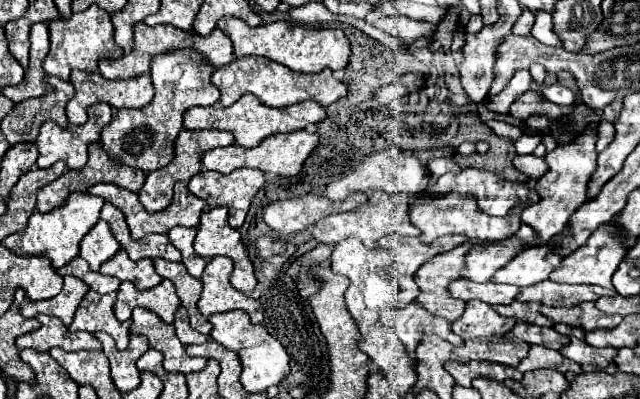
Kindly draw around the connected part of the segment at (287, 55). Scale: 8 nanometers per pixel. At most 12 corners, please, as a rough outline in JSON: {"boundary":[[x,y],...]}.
{"boundary":[[235,17],[217,27],[235,57],[267,57],[299,73],[345,69],[341,29],[293,21],[249,27]]}

